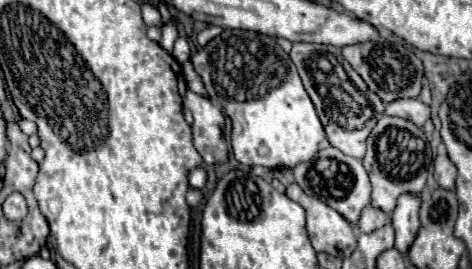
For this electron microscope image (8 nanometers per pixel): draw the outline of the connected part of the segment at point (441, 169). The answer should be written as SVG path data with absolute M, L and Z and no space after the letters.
M438 155L434 161L434 179L442 189L454 189L456 181L456 165L450 161L448 155Z

